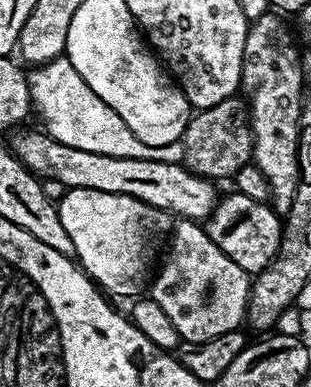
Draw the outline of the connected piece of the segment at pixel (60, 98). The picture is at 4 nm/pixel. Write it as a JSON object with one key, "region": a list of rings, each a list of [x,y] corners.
{"region":[[[67,57],[41,63],[33,71],[36,72],[31,72],[30,86],[35,110],[40,110],[41,117],[45,119],[43,130],[62,145],[74,145],[74,149],[86,149],[106,157],[134,157],[167,163],[180,163],[183,160],[183,142],[151,147],[138,141],[138,137],[130,133],[126,121],[122,121],[122,117],[118,117],[118,113],[114,113],[114,109],[110,109],[110,105],[106,105],[106,101],[102,101],[102,97],[98,97],[98,93],[94,93],[86,81],[82,81],[82,77],[78,77],[78,69],[70,65]]]}

